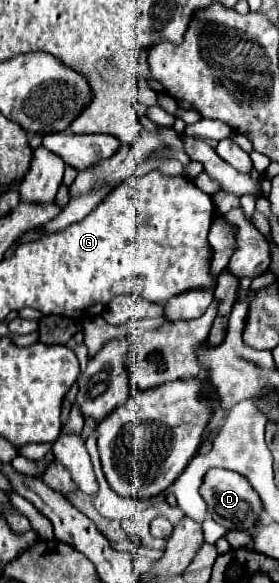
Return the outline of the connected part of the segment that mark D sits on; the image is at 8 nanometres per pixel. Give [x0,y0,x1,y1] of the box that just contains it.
[200,469,262,531]

